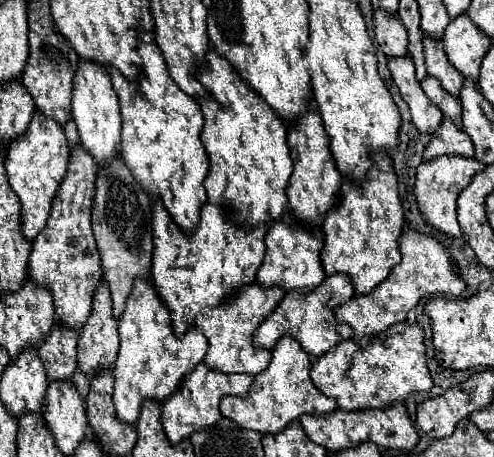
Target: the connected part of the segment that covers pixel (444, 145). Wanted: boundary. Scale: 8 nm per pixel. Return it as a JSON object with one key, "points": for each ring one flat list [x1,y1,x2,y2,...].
{"points":[[443,118,441,126,431,134,431,138,425,146,423,160,433,160,443,154,459,154,459,156,467,156,467,158,475,156,471,138,463,130,453,126,453,122,449,122,449,118]]}

